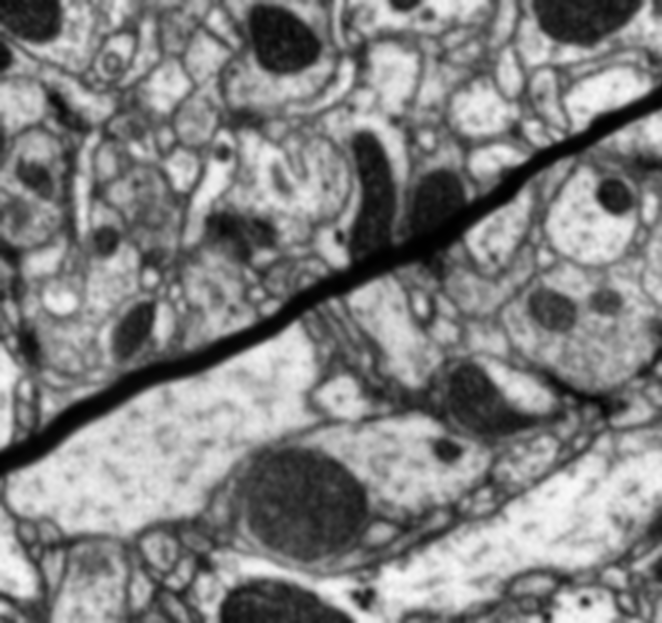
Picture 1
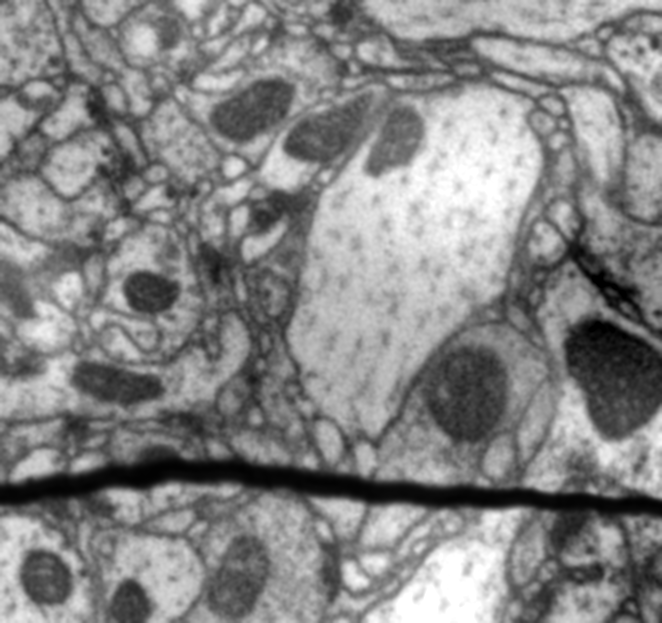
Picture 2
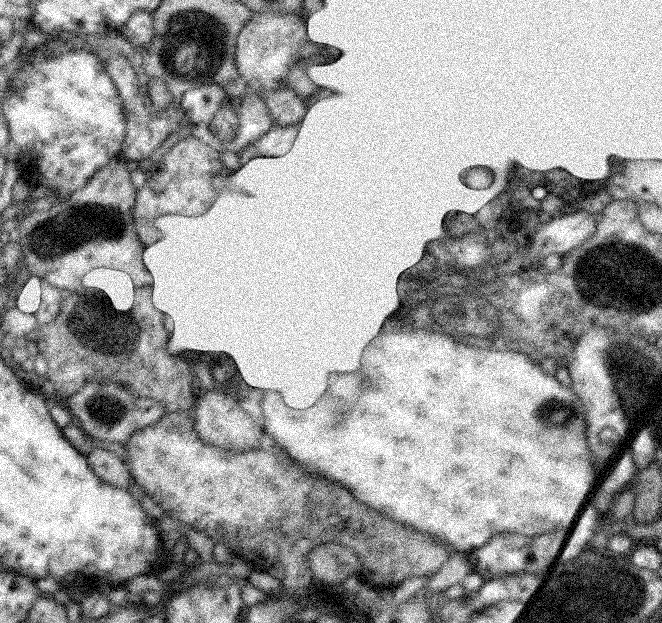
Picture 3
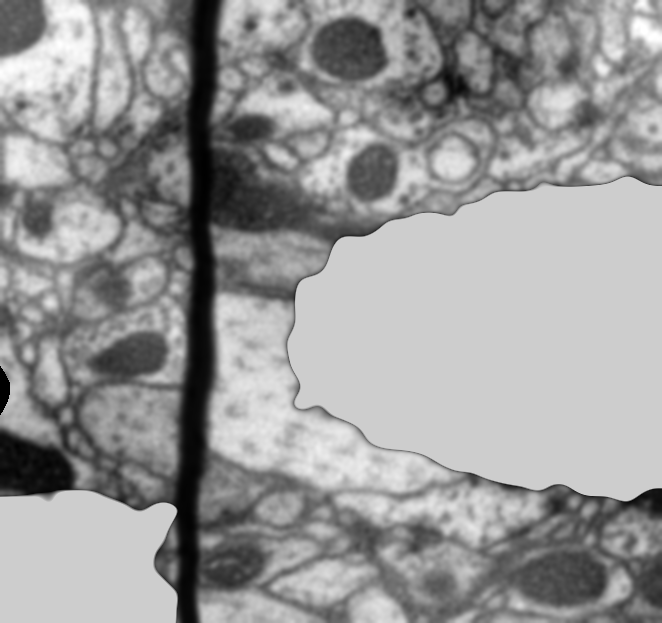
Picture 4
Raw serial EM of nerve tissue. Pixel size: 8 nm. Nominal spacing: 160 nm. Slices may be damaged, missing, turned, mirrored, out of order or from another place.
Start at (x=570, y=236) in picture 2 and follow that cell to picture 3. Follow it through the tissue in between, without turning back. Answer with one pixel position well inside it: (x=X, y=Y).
(x=627, y=386)

